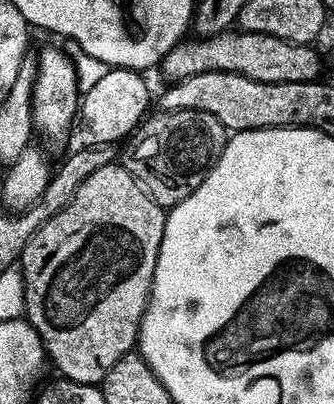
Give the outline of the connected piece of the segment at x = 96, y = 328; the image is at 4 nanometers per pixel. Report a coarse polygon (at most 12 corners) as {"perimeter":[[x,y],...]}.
{"perimeter":[[114,161],[29,238],[25,314],[100,384],[137,347],[166,208]]}

